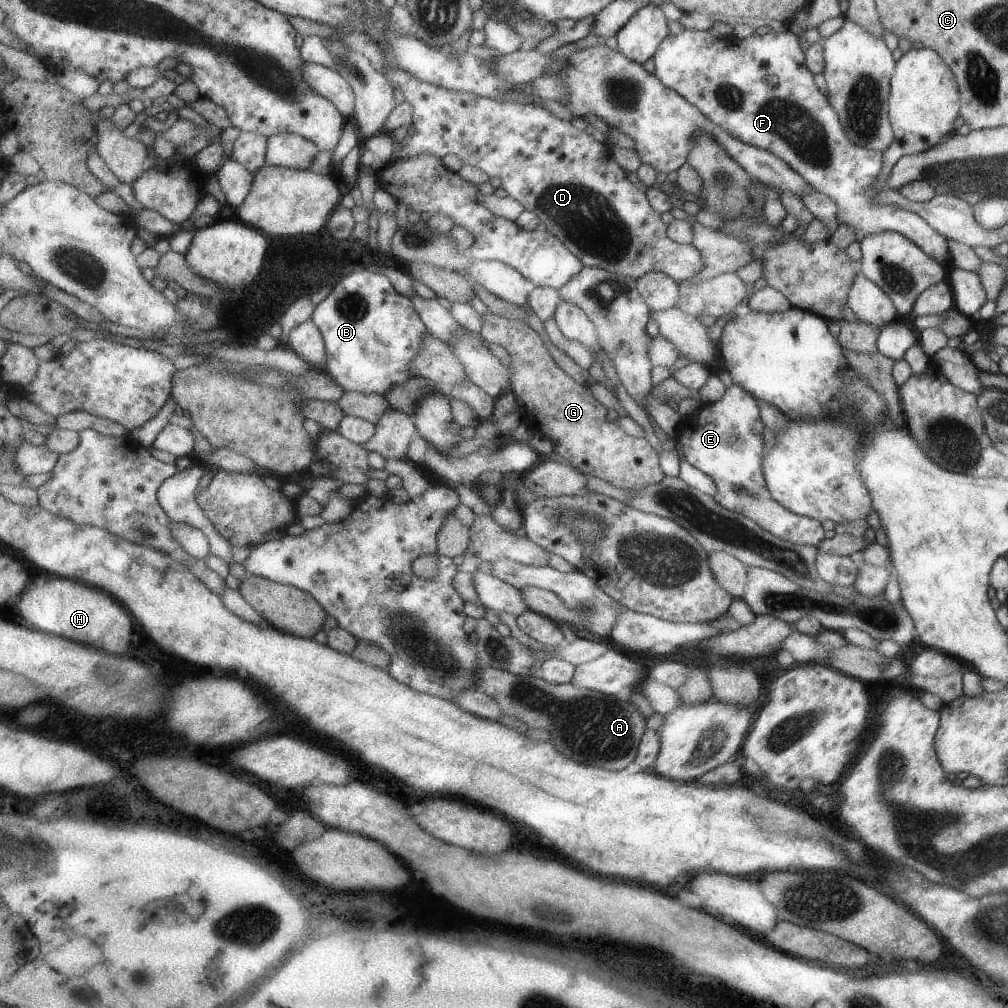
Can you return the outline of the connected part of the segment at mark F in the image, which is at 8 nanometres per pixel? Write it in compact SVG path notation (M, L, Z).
M683 28L680 34L668 34L659 42L653 54L653 66L657 80L665 88L685 98L687 103L697 108L709 122L717 124L717 127L729 136L773 154L797 172L811 186L812 191L828 196L835 204L837 223L845 224L851 232L855 232L857 241L877 232L897 232L939 264L945 264L949 260L946 240L926 224L925 220L899 206L875 202L877 194L881 192L871 187L881 169L883 152L856 146L845 136L833 108L827 98L819 92L819 88L813 82L813 75L805 66L798 36L791 31L786 29L785 32L776 33L768 30L762 36L753 35L739 42L732 37L719 40L707 31Z

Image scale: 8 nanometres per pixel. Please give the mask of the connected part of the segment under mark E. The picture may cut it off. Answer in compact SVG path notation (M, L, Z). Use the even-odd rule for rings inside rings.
M731 384L720 400L701 405L691 416L680 418L675 428L674 442L687 464L713 480L716 492L712 498L719 506L745 516L783 541L795 545L817 545L823 539L821 523L782 508L765 488L761 474L763 427L755 399L739 384Z

